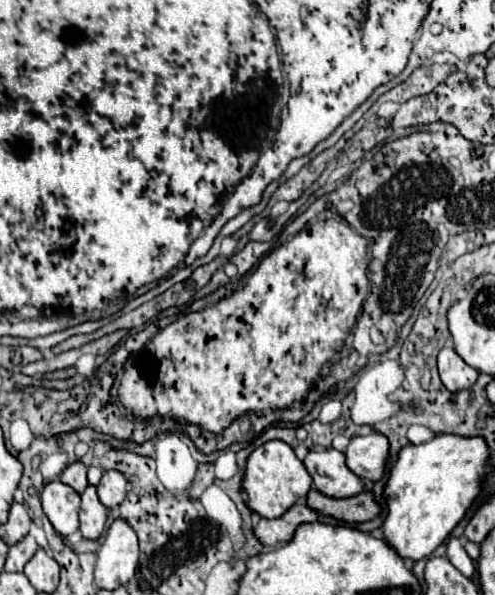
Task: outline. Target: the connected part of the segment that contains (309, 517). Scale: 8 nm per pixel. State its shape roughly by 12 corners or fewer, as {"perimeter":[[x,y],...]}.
{"perimeter":[[296,502],[284,516],[262,518],[254,528],[266,548],[292,540],[304,522],[316,522],[318,512]]}

